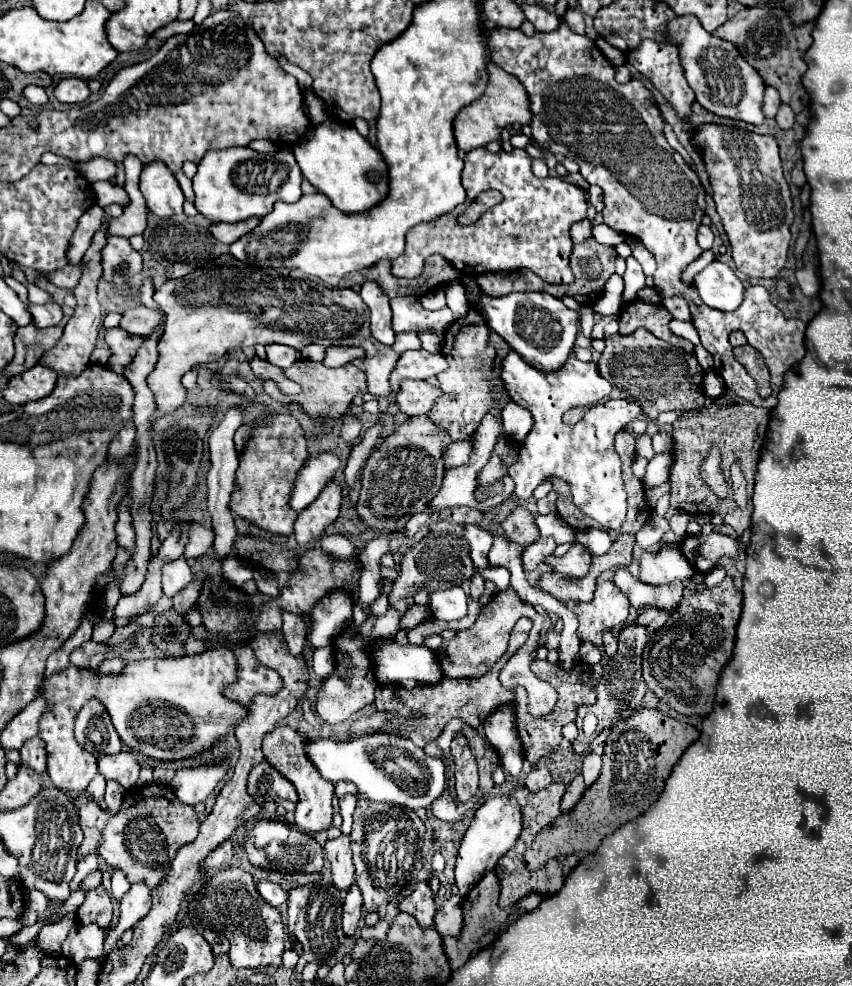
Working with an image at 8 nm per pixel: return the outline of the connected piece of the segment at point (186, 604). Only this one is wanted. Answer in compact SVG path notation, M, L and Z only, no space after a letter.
M194 578L180 594L174 596L172 602L174 602L174 608L176 608L178 614L184 616L196 604L196 600L200 596L200 590L202 590L202 584L204 584L204 578Z

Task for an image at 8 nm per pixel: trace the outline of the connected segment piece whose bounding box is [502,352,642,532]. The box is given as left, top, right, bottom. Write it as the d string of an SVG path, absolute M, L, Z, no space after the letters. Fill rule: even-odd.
M510 352L502 362L502 382L510 398L524 406L528 416L534 416L534 428L526 436L520 448L520 460L516 460L508 474L516 482L514 494L518 498L532 498L534 488L552 476L568 482L574 504L584 516L596 520L604 530L620 530L626 518L626 490L622 484L620 456L614 450L614 434L642 414L640 404L628 400L609 400L604 409L595 409L610 394L610 384L598 374L596 362L582 362L574 354L556 372L540 372L528 362L520 360L516 352ZM574 406L592 406L583 419L568 426L562 422L562 414Z

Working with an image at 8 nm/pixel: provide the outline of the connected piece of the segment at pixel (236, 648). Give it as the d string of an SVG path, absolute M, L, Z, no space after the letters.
M234 642L230 648L238 660L238 676L234 684L224 688L224 696L228 700L248 706L252 700L252 694L276 694L280 690L282 680L278 672L262 666L256 660L250 644Z

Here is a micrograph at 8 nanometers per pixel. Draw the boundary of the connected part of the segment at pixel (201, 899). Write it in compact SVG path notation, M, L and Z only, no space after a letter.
M224 868L212 874L188 902L188 916L198 930L212 928L230 940L230 964L236 968L282 966L284 924L280 912L270 906L256 890L256 882L242 868Z

